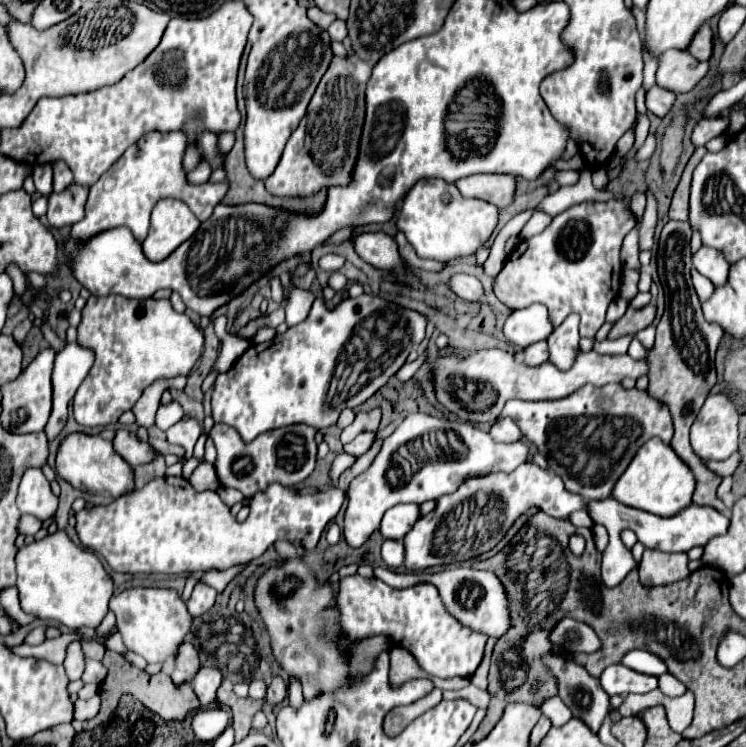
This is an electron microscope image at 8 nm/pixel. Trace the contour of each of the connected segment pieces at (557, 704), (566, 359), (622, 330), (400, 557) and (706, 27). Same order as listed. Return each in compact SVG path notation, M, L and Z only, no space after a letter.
M558 697L544 701L544 705L542 705L542 715L546 715L546 717L552 721L554 727L560 727L562 723L568 723L570 717L572 717L570 709L568 709Z
M570 315L562 325L554 327L554 333L548 337L550 363L566 371L574 365L574 357L580 353L580 333L578 333L578 315Z
M652 303L642 307L642 309L628 307L626 315L612 327L608 339L620 339L624 335L636 335L638 331L652 325L654 317L656 317L656 305L652 305Z
M390 539L384 541L382 559L392 569L400 567L404 563L404 545L402 545L402 541L390 541Z
M704 23L704 25L700 27L700 31L696 33L696 37L694 37L694 41L692 41L688 53L690 53L692 57L696 57L698 61L710 61L710 57L712 57L712 47L714 47L712 41L714 41L714 35L712 35L712 29L710 29L710 23Z

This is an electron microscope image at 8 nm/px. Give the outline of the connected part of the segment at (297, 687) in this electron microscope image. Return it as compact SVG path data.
M290 679L290 685L288 685L288 703L298 709L298 705L302 705L304 697L302 697L302 685L298 679Z

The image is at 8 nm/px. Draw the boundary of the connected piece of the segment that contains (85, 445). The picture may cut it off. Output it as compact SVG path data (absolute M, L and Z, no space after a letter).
M74 433L66 437L60 445L58 457L56 457L58 473L64 477L72 487L84 491L84 493L96 493L102 497L122 497L122 493L130 493L134 489L134 469L114 453L114 447L110 441L102 439L100 435L84 435Z

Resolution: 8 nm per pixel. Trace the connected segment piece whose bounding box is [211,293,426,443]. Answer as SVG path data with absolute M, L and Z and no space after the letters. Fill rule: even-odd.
M360 295L358 299L344 299L342 303L338 303L334 309L328 309L324 299L316 299L308 317L298 323L296 327L290 327L284 335L276 335L278 339L270 339L266 343L260 343L260 345L250 345L250 349L232 365L232 369L228 373L222 373L216 377L216 383L212 387L212 397L211 397L211 406L212 406L212 417L216 423L226 423L230 427L234 427L242 441L254 441L260 433L268 433L268 431L274 431L274 429L280 429L280 427L286 427L286 425L294 425L294 423L306 423L310 427L314 427L316 431L320 429L326 429L330 425L336 425L338 421L338 413L342 413L342 409L354 409L358 405L362 405L366 399L370 399L382 385L388 383L390 377L396 375L396 371L404 365L406 357L410 355L412 347L418 345L422 339L424 339L424 331L426 331L426 317L422 317L420 313L416 311L410 311L410 309L402 309L394 303L388 303L376 295Z

